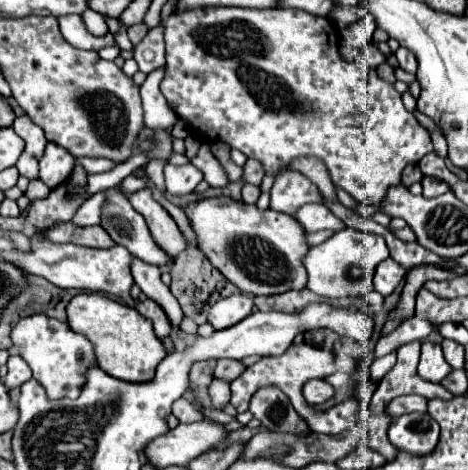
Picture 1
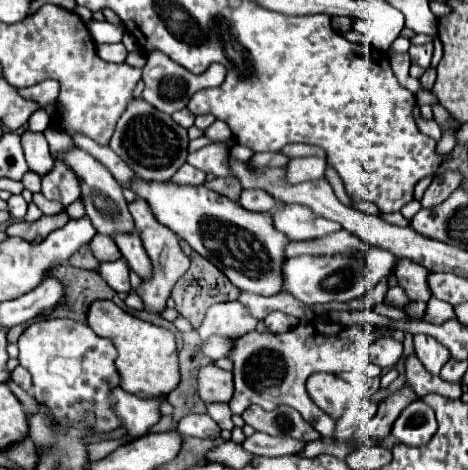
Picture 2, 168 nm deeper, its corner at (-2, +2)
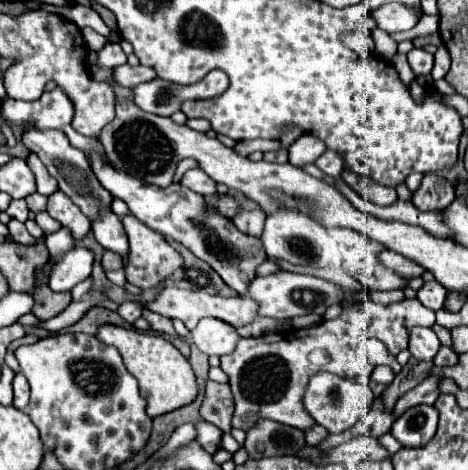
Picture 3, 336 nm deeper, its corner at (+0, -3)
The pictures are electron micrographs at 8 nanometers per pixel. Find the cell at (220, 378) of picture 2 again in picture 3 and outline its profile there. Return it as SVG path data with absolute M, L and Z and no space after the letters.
M208 380L206 396L204 396L200 414L206 422L218 426L222 432L230 432L232 430L230 422L232 422L232 414L234 414L234 402L232 402L230 386Z

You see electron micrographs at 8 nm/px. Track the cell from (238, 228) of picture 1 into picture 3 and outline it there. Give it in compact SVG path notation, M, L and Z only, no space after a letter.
M98 154L88 156L88 160L98 182L114 198L124 200L132 216L136 216L142 224L160 232L162 236L184 244L190 252L196 254L196 258L208 262L230 288L234 288L238 294L246 294L246 286L254 280L256 266L266 260L266 252L262 250L258 238L246 238L246 234L242 234L234 226L234 222L226 218L218 218L216 214L202 214L204 198L200 194L194 194L192 190L186 190L182 184L170 184L164 188L156 184L146 184L140 178L124 174L108 160L102 160L102 156Z

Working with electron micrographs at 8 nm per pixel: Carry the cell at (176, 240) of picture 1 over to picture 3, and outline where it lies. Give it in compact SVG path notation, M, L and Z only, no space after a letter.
M130 214L122 218L122 224L124 224L124 230L126 230L126 236L128 236L128 244L130 244L130 250L128 250L128 256L126 256L126 264L124 264L124 270L126 270L126 280L138 288L152 288L156 286L160 280L168 278L176 268L182 266L182 258L180 254L164 240L162 234L150 230L148 226L144 226L142 222L138 222L136 218L132 218Z

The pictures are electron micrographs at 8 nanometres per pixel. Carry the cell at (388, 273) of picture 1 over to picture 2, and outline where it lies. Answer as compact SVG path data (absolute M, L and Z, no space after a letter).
M398 259L392 271L394 271L394 277L398 279L398 287L406 291L410 301L428 301L432 297L426 285L428 271L422 265L416 265L408 259Z

